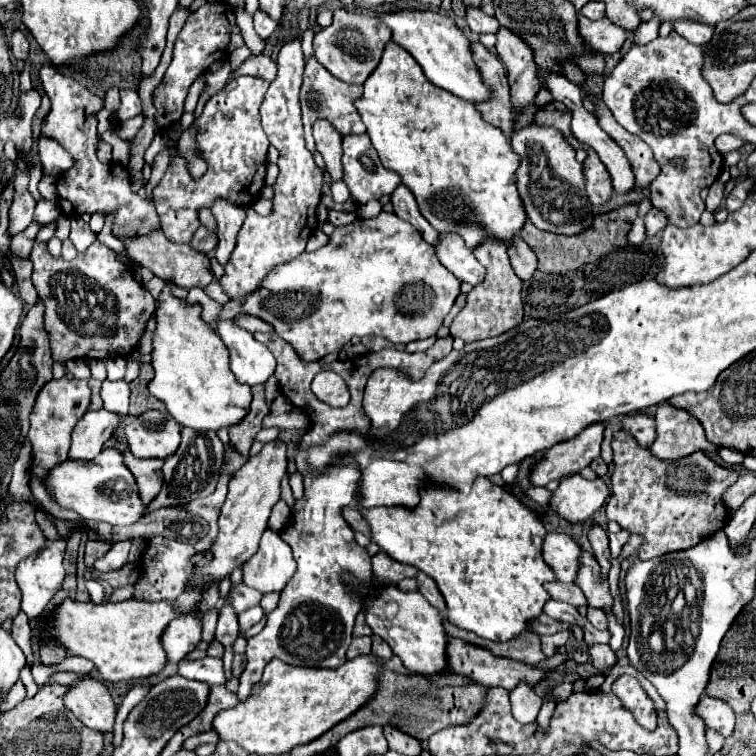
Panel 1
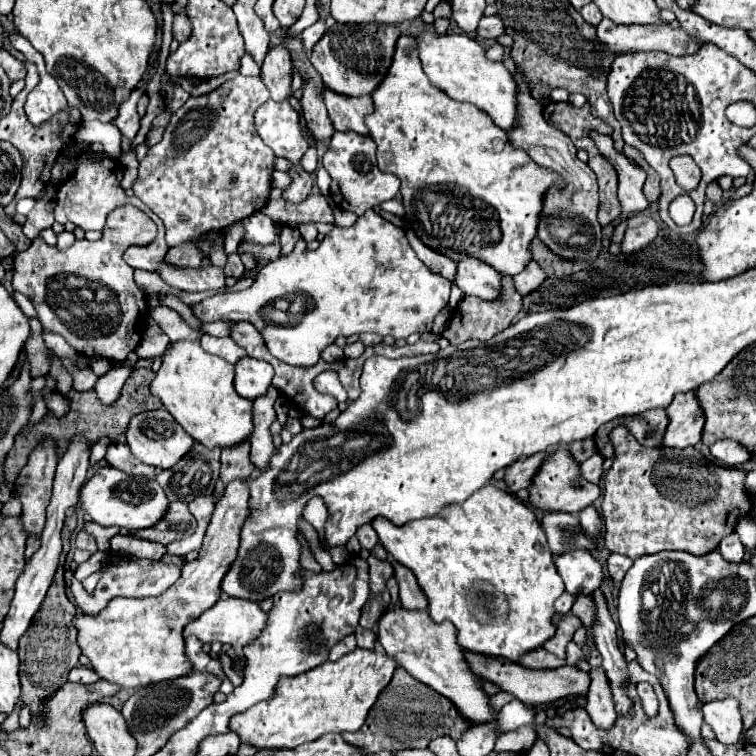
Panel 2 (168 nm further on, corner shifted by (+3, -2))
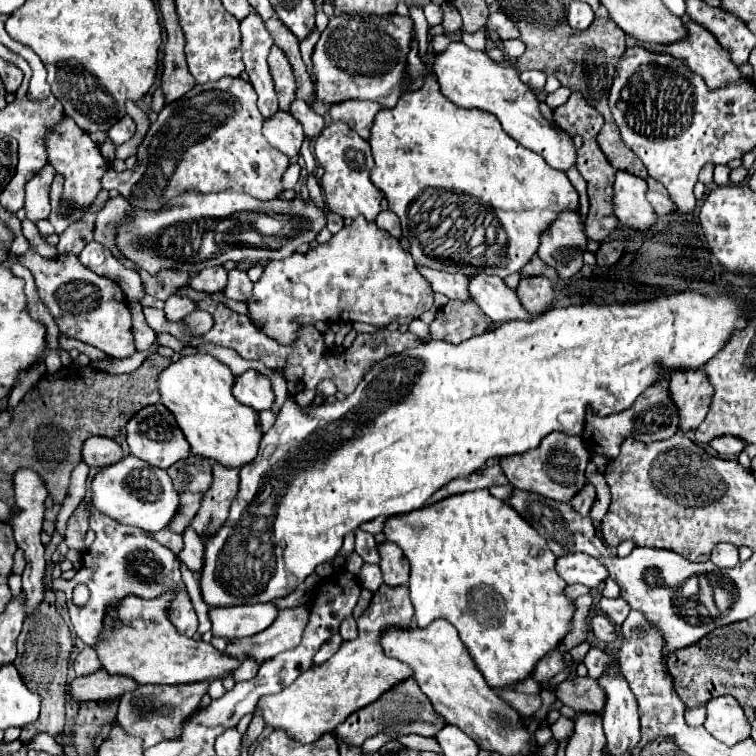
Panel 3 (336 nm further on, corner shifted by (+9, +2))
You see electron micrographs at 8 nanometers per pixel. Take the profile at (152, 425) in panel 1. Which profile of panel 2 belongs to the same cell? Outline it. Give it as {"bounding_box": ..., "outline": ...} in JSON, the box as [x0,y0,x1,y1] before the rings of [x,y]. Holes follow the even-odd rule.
{"bounding_box":[126,408,194,470],"outline":[[[160,408],[160,410],[154,410],[154,412],[142,412],[142,414],[134,416],[130,426],[128,426],[126,440],[128,440],[132,454],[140,462],[150,464],[154,468],[162,468],[162,470],[172,468],[194,446],[194,440],[182,430],[182,426],[178,426],[178,422],[174,422],[172,414],[166,408]]]}

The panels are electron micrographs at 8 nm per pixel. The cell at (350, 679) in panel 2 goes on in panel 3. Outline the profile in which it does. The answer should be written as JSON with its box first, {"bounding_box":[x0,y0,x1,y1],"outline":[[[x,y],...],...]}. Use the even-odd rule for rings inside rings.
{"bounding_box":[258,584,414,744],"outline":[[[382,584],[368,606],[368,610],[358,618],[360,634],[356,640],[344,642],[340,650],[326,660],[324,664],[314,664],[308,672],[300,674],[290,686],[282,692],[264,696],[258,702],[258,708],[264,714],[264,722],[270,728],[282,728],[288,738],[310,744],[326,732],[334,732],[352,712],[372,704],[380,694],[390,690],[396,682],[412,676],[412,670],[404,662],[388,658],[380,646],[380,630],[390,626],[410,626],[414,616],[412,600],[408,586],[386,586]]]}

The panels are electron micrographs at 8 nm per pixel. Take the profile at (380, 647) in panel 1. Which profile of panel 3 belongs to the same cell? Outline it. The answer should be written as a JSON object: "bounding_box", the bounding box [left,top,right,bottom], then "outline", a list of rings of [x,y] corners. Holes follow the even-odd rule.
{"bounding_box":[340,616,358,640],"outline":[[[350,616],[350,618],[346,618],[344,622],[342,622],[342,626],[340,626],[340,636],[344,638],[344,640],[354,640],[356,636],[358,636],[358,630],[356,630],[356,620]]]}

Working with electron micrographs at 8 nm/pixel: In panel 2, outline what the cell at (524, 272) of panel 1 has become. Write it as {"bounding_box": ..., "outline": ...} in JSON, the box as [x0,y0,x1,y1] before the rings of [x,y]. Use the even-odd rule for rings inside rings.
{"bounding_box":[514,260,546,296],"outline":[[[534,260],[526,266],[526,270],[522,270],[518,276],[514,276],[516,290],[518,290],[522,296],[538,290],[544,280],[546,280],[546,272],[542,272],[542,268],[540,268]]]}

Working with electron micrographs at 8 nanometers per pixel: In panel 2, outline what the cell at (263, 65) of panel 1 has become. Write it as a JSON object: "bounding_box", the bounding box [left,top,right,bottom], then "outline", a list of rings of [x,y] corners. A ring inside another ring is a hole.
{"bounding_box":[260,44,294,102],"outline":[[[282,44],[272,46],[264,64],[262,64],[260,78],[266,84],[266,88],[270,90],[270,96],[274,102],[282,102],[282,100],[290,98],[292,72],[294,72],[294,68],[292,68],[292,60],[290,60],[288,50]]]}

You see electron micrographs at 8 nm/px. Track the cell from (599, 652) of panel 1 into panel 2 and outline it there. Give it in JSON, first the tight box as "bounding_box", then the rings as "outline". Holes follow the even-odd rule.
{"bounding_box":[584,668,616,730],"outline":[[[592,668],[590,678],[592,678],[592,684],[590,684],[584,708],[590,714],[592,722],[598,728],[606,730],[616,722],[616,712],[614,712],[614,704],[612,704],[610,686],[606,682],[606,674],[604,674],[602,668]]]}

